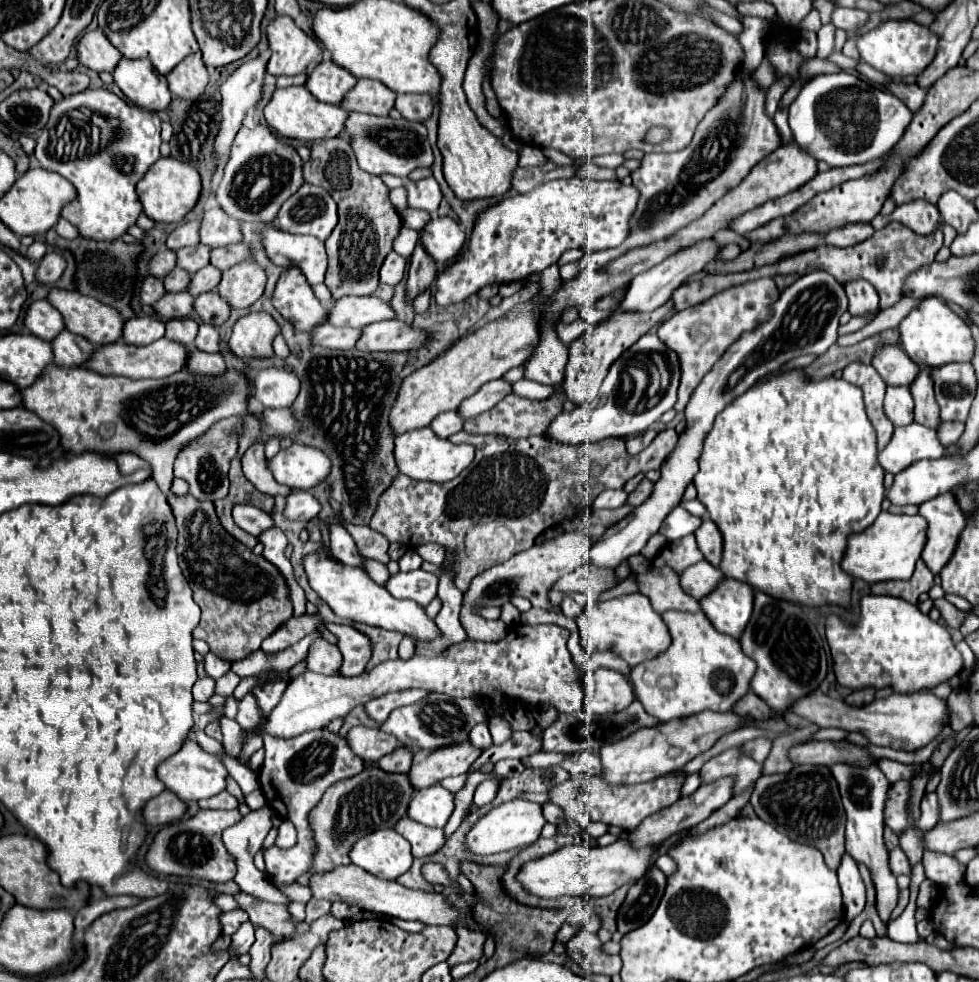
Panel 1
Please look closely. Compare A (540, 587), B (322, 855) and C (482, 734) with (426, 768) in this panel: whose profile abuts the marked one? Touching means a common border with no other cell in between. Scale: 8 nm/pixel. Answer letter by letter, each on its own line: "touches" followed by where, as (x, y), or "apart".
A: apart
B: touches (410, 783)
C: touches (474, 745)

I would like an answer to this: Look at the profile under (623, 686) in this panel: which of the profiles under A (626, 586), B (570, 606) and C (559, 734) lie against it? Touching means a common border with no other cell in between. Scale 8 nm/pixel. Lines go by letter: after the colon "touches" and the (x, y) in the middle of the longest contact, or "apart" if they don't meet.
A: apart
B: apart
C: touches (625, 708)

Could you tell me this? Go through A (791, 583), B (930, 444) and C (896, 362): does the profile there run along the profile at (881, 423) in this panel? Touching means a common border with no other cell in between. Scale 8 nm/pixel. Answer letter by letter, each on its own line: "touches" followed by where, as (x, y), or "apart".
A: touches (864, 409)
B: touches (889, 442)
C: touches (879, 374)

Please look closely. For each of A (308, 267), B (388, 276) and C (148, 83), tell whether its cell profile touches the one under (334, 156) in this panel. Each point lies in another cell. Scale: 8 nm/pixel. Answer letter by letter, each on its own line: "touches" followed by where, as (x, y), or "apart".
A: touches (327, 260)
B: touches (382, 265)
C: apart

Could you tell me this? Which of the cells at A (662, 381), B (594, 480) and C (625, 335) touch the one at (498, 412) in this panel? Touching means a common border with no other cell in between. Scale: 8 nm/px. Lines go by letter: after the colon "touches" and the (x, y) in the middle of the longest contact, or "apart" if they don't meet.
A: touches (551, 420)
B: touches (502, 435)
C: touches (563, 391)

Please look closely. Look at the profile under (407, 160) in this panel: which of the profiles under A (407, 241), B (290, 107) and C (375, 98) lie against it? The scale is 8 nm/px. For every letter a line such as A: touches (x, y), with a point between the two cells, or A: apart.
A: apart
B: touches (345, 122)
C: touches (368, 114)

